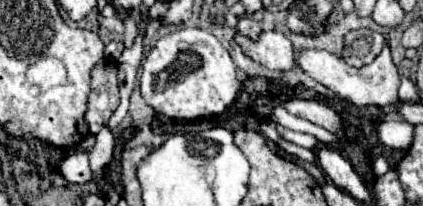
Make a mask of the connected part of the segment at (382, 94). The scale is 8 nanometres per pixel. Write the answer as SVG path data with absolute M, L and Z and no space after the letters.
M384 44L382 52L376 56L376 60L372 64L362 66L362 68L352 68L344 62L342 56L336 56L336 54L326 52L326 50L300 50L300 52L296 52L296 66L304 74L308 74L312 80L320 82L322 86L330 88L336 96L346 98L356 106L370 106L372 104L372 106L382 108L386 104L398 102L400 76L398 76L396 64L392 62L388 44Z

